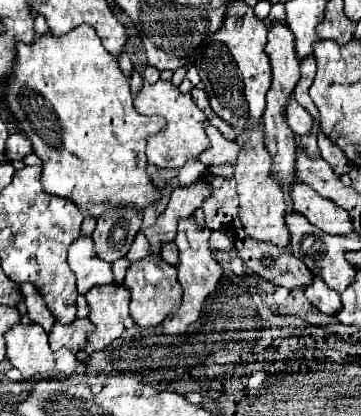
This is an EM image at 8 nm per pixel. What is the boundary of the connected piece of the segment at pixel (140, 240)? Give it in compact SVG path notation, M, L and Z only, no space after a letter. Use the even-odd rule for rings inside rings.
M137 232L133 244L131 244L129 252L127 252L127 258L129 258L131 262L137 262L137 260L145 258L147 254L149 254L149 246L145 244L145 234L143 234L143 232Z

